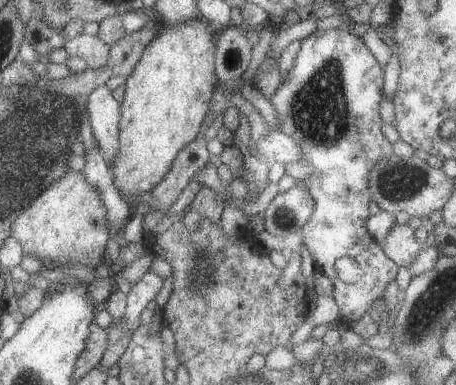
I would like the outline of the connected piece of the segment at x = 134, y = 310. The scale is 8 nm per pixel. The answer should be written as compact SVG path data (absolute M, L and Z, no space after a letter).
M151 271L139 284L133 286L128 296L128 308L124 314L125 328L130 333L135 333L142 327L144 310L148 309L148 304L160 294L164 284L166 284L164 278Z

